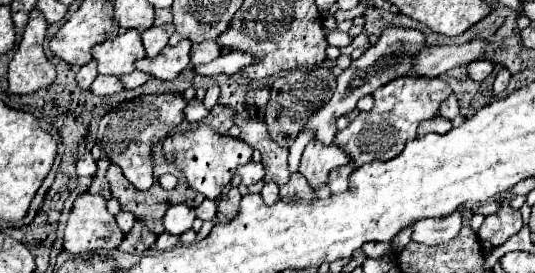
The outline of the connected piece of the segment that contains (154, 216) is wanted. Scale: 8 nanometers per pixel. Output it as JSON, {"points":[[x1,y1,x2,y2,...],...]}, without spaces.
{"points":[[110,165,108,173,106,173,106,179,110,183,112,197,116,197,120,201,122,209,132,211,156,235,164,231,162,217,164,217,164,213,170,205,186,203,188,197,202,197,198,191,190,189,190,185,184,183,182,179,178,181,178,185,172,191,162,189,158,185,158,181,148,191,130,189,130,181,126,181,126,177,118,169,118,165]]}

